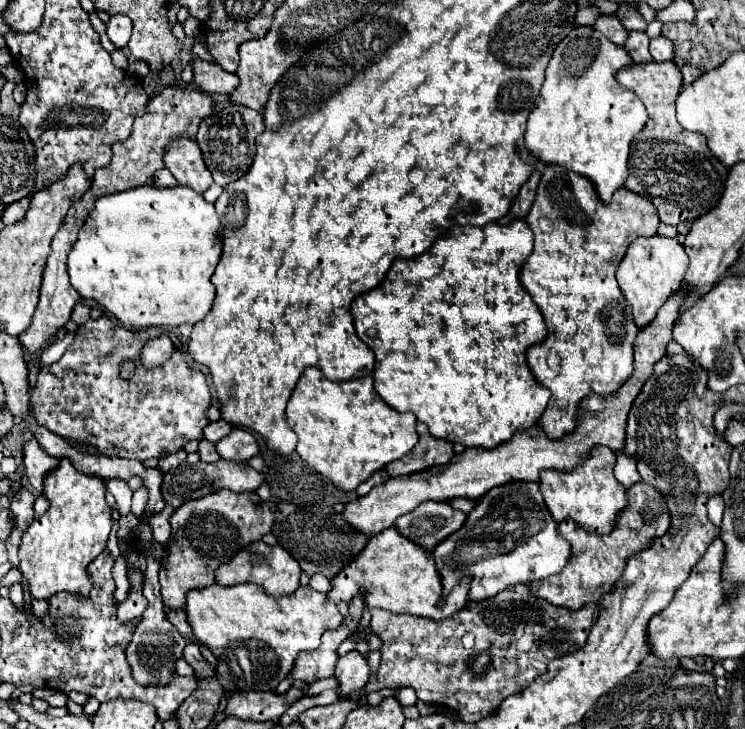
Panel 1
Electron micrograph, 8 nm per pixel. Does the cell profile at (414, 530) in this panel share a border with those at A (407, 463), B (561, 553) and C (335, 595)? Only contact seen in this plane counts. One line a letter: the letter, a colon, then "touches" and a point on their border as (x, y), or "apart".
A: apart
B: touches (449, 533)
C: touches (411, 541)

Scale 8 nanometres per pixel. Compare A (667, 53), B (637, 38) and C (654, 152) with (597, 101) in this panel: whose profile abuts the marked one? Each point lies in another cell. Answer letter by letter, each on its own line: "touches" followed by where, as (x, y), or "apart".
A: apart
B: touches (629, 54)
C: touches (644, 107)

